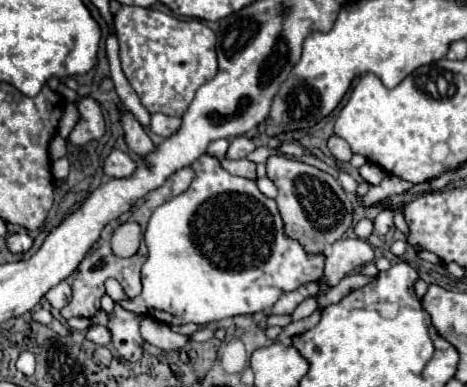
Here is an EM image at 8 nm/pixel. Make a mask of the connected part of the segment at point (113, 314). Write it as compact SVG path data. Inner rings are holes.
M114 303L114 309L108 313L108 331L112 335L112 343L116 351L128 359L138 361L142 357L142 343L140 337L140 321L146 315L138 315L132 311L126 311L120 303Z

